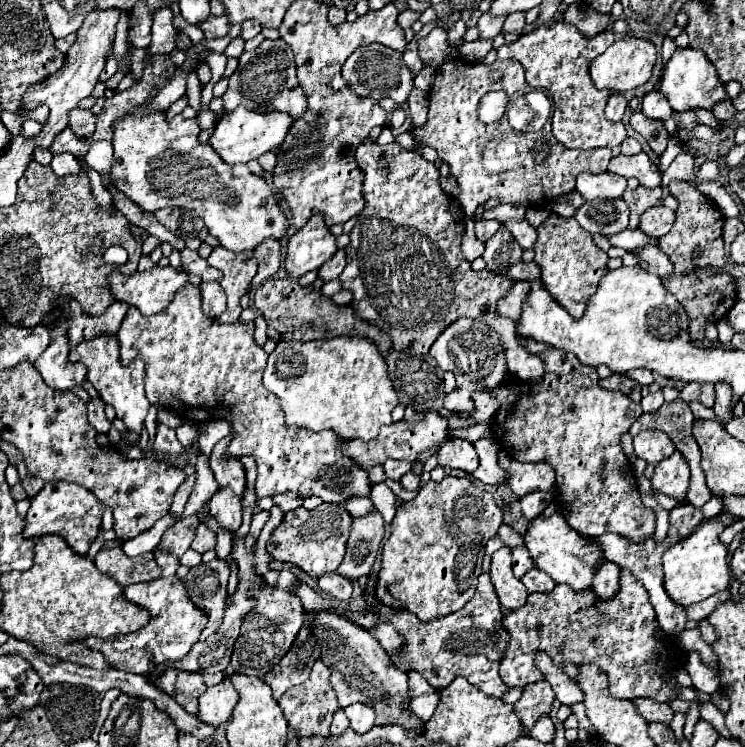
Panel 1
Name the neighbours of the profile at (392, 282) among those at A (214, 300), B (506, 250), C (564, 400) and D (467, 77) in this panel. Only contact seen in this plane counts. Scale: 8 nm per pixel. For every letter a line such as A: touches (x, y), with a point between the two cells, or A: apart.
A: apart
B: touches (494, 272)
C: touches (534, 355)
D: touches (461, 208)

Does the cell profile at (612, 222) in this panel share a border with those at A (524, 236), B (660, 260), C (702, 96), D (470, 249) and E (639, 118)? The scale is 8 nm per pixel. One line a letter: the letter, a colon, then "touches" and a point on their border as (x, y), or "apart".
A: apart
B: apart
C: apart
D: apart
E: apart

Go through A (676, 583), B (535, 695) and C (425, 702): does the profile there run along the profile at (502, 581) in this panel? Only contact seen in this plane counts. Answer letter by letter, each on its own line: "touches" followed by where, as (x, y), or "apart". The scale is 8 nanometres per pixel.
A: apart
B: apart
C: apart

